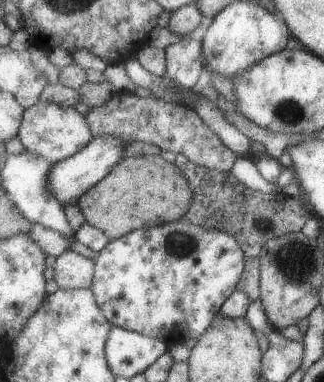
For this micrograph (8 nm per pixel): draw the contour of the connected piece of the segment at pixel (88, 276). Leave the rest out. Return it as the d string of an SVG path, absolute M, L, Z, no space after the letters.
M68 248L53 263L53 279L62 289L84 289L93 284L95 260Z

